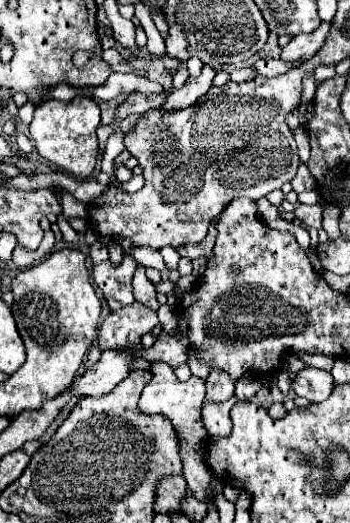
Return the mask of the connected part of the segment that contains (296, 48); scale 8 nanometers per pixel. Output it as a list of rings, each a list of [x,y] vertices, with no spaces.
[[[320,23],[320,27],[314,29],[314,33],[293,37],[292,41],[284,47],[284,55],[280,59],[286,63],[300,63],[302,59],[304,61],[310,59],[326,39],[326,31],[330,31],[330,23]]]

